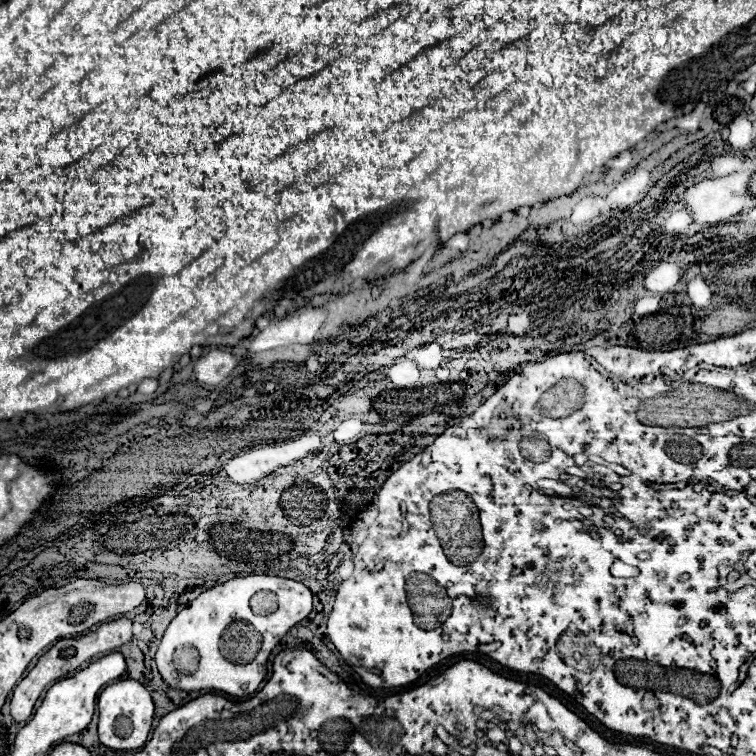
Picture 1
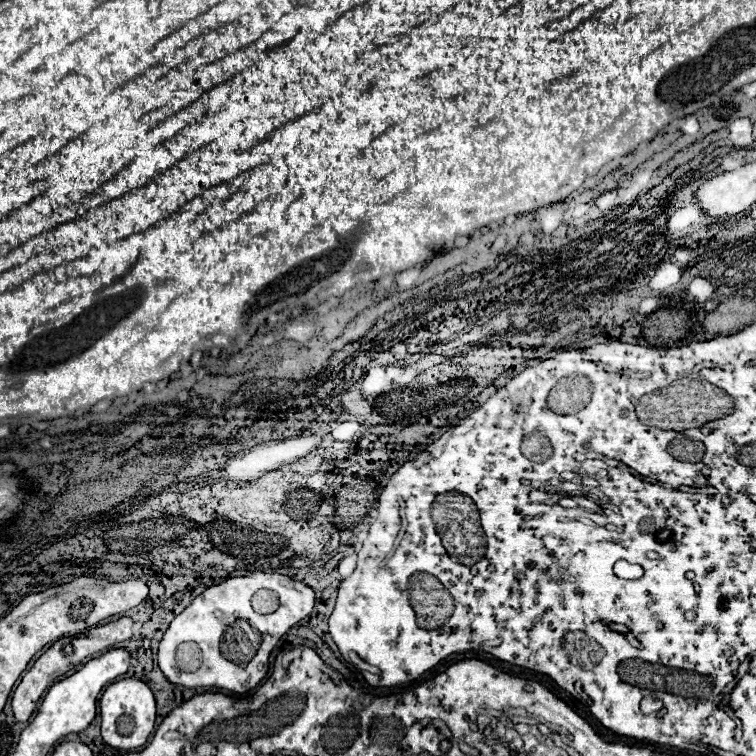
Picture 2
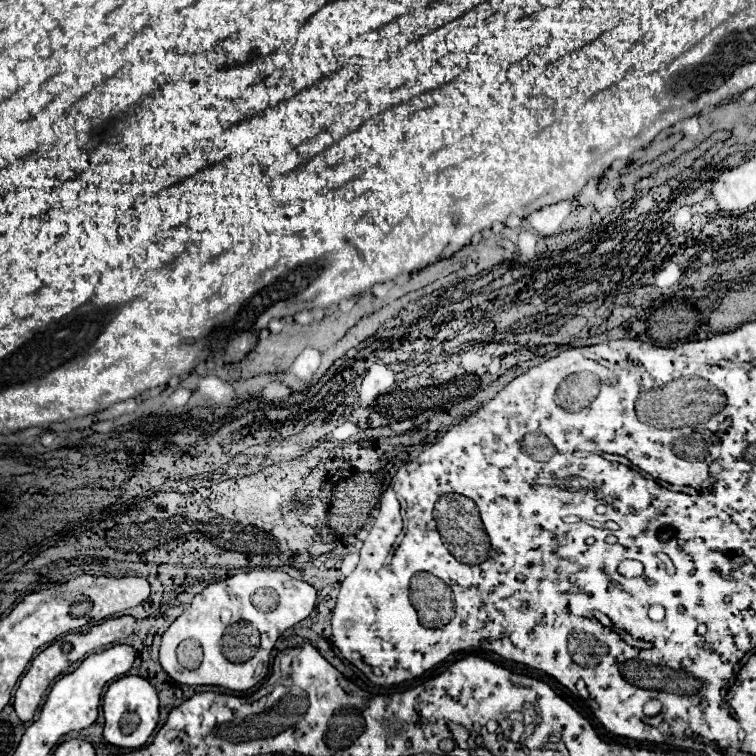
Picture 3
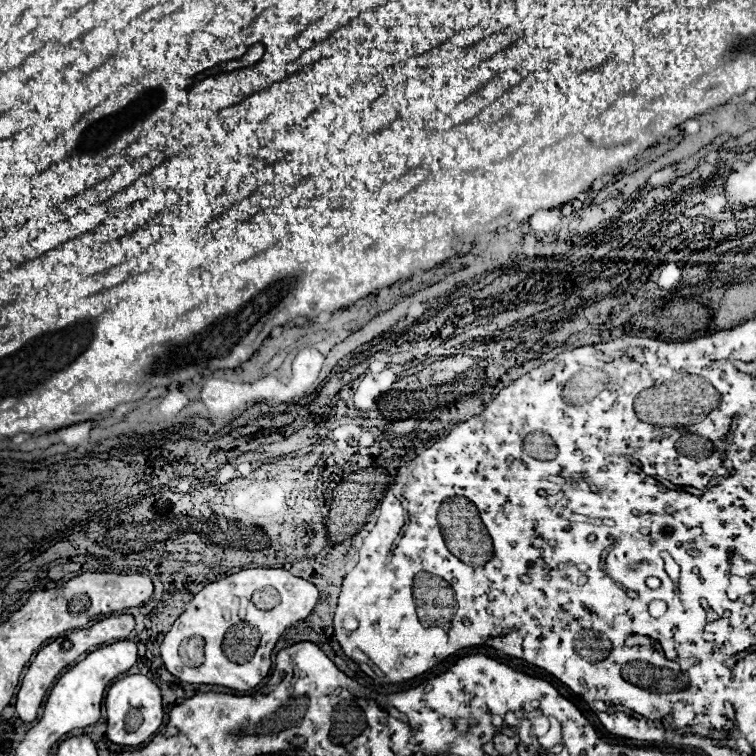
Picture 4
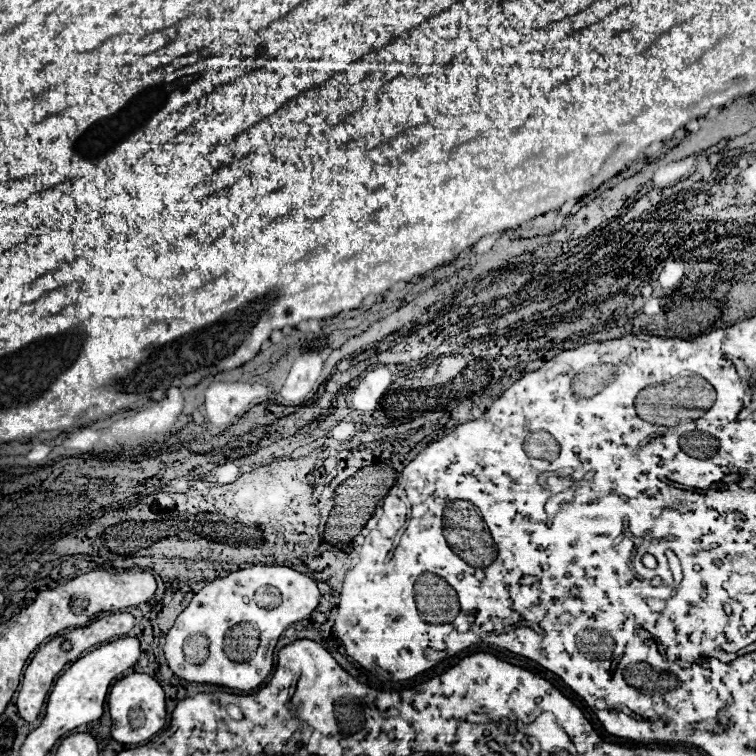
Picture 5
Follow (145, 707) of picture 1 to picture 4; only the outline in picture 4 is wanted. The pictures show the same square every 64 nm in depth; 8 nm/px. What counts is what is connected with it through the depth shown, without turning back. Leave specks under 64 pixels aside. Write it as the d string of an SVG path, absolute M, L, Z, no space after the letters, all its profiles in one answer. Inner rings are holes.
M142 674L126 676L114 682L106 692L106 714L108 714L108 730L106 736L110 742L120 746L138 746L148 740L162 724L162 696L160 688Z

